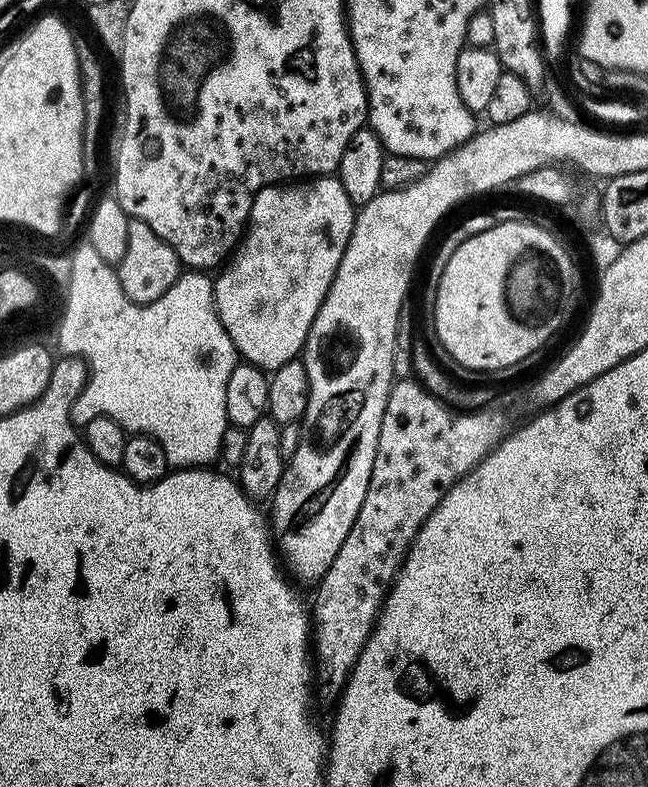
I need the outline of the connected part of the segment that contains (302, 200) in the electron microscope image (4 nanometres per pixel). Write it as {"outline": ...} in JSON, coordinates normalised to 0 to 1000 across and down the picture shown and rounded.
{"outline":[[[517,222],[398,241],[377,299],[344,337],[346,347],[330,356],[333,398],[381,461],[421,473],[468,449],[478,414],[540,307],[549,271]]]}

